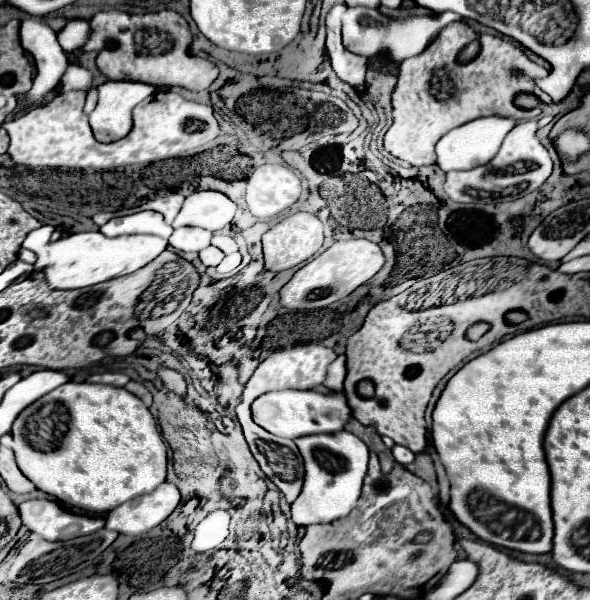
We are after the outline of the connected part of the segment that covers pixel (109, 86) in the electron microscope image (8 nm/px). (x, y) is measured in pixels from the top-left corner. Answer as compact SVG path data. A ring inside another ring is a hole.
M106 81L98 87L98 105L90 115L94 137L102 143L118 141L132 129L132 109L156 89L140 81Z

